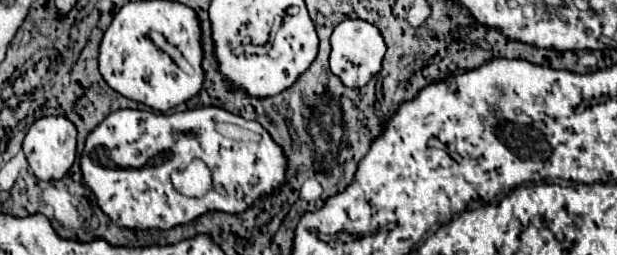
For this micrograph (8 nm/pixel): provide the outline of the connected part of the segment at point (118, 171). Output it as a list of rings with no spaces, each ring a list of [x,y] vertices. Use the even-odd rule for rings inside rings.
[[[214,106],[176,112],[170,116],[154,114],[146,110],[130,110],[130,108],[116,110],[108,118],[104,118],[104,122],[89,134],[80,164],[82,164],[84,184],[90,186],[92,192],[96,194],[98,206],[102,208],[102,212],[118,226],[136,228],[136,230],[146,230],[146,228],[168,230],[172,226],[192,222],[200,214],[206,214],[212,210],[222,210],[230,214],[244,212],[248,206],[254,204],[254,200],[260,194],[274,192],[284,182],[284,172],[286,172],[286,156],[282,148],[270,138],[270,134],[258,122],[244,120],[242,116],[236,116],[224,108],[214,108]],[[226,126],[238,126],[240,130],[238,136],[236,138],[226,136]],[[192,158],[202,158],[208,164],[214,176],[214,186],[220,184],[226,194],[218,194],[216,188],[212,188],[202,198],[188,198],[188,196],[182,196],[178,190],[174,190],[170,182],[170,172],[174,168],[188,166]]]

